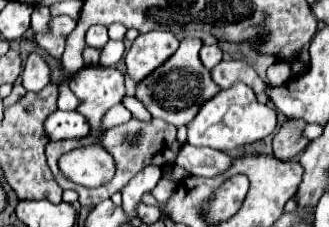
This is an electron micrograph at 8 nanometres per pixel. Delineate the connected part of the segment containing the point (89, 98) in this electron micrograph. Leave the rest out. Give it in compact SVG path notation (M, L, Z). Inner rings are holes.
M84 67L70 79L68 85L74 95L82 99L80 113L88 117L92 129L96 125L100 129L104 113L122 103L126 95L124 77L116 67Z

